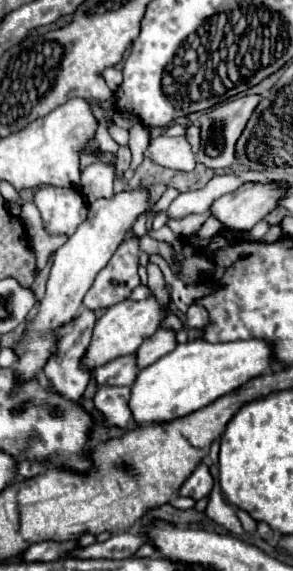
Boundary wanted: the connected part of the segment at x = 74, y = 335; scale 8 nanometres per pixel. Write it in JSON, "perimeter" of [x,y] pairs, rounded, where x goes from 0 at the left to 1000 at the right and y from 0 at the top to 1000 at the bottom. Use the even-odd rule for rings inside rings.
{"perimeter":[[[280,543],[273,553],[253,560],[253,571],[232,574],[232,578],[191,595],[191,613],[171,620],[164,634],[150,637],[150,658],[157,658],[157,665],[164,665],[171,683],[212,690],[218,697],[273,701],[280,690],[287,690],[287,683],[294,683],[294,676],[300,676],[300,669],[314,665],[314,651],[280,644],[280,627],[287,627],[287,620],[300,616],[300,606],[307,606],[307,595],[314,595],[321,564],[328,564],[321,546]]]}

